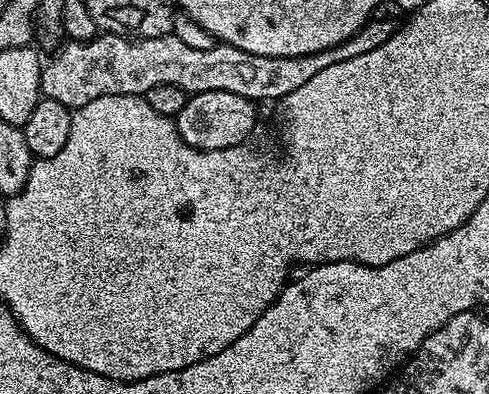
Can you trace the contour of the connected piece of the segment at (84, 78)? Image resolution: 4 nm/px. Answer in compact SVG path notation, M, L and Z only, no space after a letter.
M373 17L364 23L354 37L334 45L330 49L322 49L318 53L310 53L302 57L258 57L258 53L246 53L246 49L232 47L228 43L217 42L210 49L194 49L191 45L185 45L178 41L174 34L154 37L153 39L141 39L127 35L97 34L96 38L87 41L68 41L51 56L52 63L45 62L40 73L40 93L43 98L62 101L70 109L75 109L94 101L98 97L107 95L139 95L147 96L148 90L154 85L178 85L183 91L195 93L197 91L209 91L210 89L222 89L225 93L238 93L240 97L246 97L253 101L260 99L276 99L282 101L294 89L306 85L314 73L322 73L330 65L338 65L338 61L350 61L350 57L362 57L362 53L370 53L370 49L378 49L378 45L386 45L390 37L398 29L398 23L392 19L379 19Z

